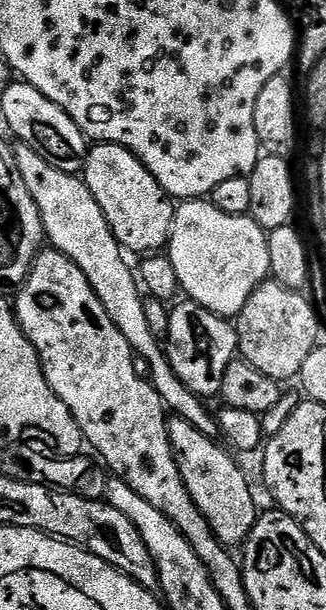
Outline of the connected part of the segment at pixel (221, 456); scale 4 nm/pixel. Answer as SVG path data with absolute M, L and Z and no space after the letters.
M176 416L169 418L169 439L183 484L187 492L191 492L191 500L195 500L199 512L207 516L207 524L211 524L215 536L224 546L240 547L247 540L251 528L255 528L259 513L248 476L217 438L203 436L203 432L199 432L195 424L187 424L187 420Z

